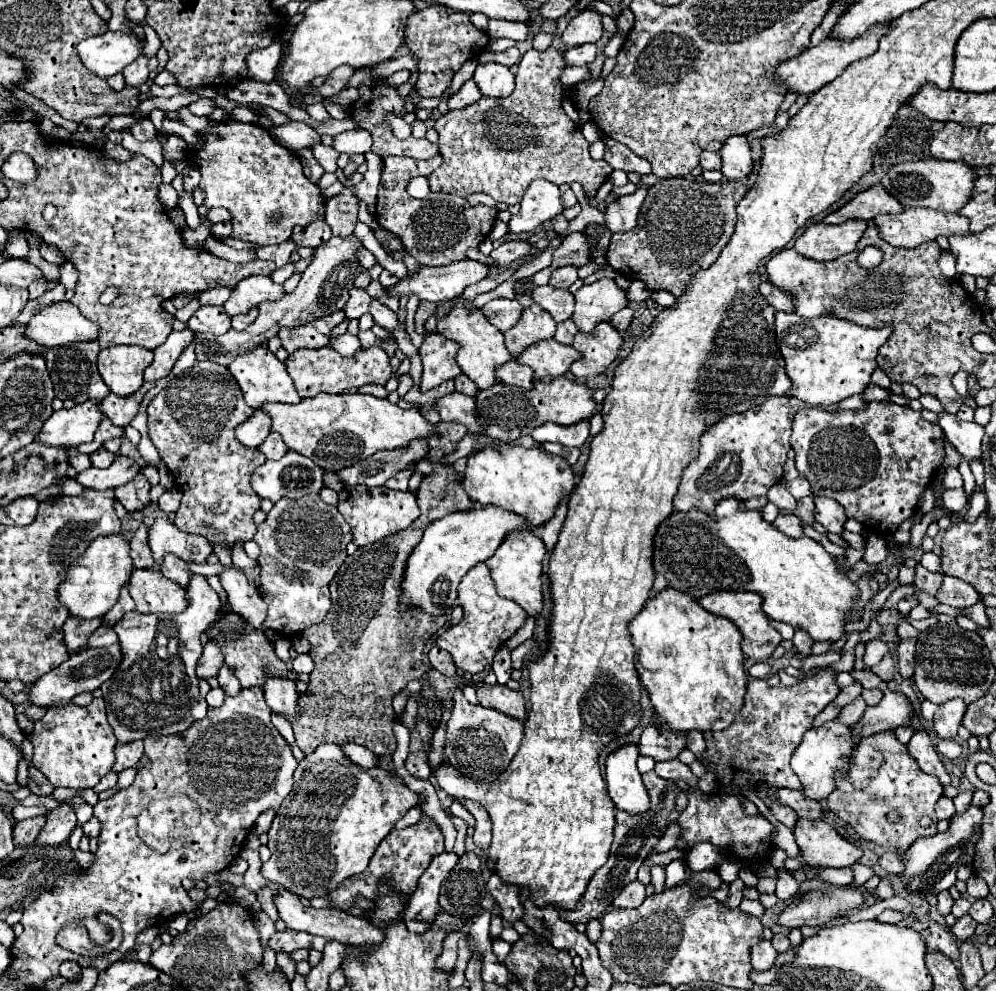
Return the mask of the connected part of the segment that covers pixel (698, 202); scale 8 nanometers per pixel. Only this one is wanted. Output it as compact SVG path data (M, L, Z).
M702 177L656 181L642 203L636 229L612 235L608 263L628 279L644 281L650 291L664 289L680 297L696 271L708 269L728 245L736 225L736 205L746 193L742 181L708 183Z

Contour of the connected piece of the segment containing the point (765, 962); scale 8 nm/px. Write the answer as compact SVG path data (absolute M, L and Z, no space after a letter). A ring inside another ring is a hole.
M760 941L752 947L752 967L758 971L768 971L772 969L776 955L778 953L770 941Z

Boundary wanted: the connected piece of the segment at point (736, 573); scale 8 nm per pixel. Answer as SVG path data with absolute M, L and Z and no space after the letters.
M738 499L720 501L716 505L716 521L698 511L670 515L670 519L664 521L656 533L654 569L666 577L668 585L696 599L714 591L756 591L764 597L764 611L770 619L806 631L816 643L836 643L846 637L844 627L850 621L856 601L860 599L856 583L842 575L822 545L806 535L800 539L786 537L774 525L766 523L760 511L740 511Z

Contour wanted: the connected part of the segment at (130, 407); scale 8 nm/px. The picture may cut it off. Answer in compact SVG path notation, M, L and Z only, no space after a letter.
M144 383L140 387L140 391L136 391L136 395L128 395L128 397L118 397L118 395L108 395L102 403L100 403L100 409L102 413L114 423L114 425L120 425L120 427L126 427L130 425L130 421L138 415L138 409L140 409L140 403L144 399L144 395L148 393L148 389L152 389L154 383Z

